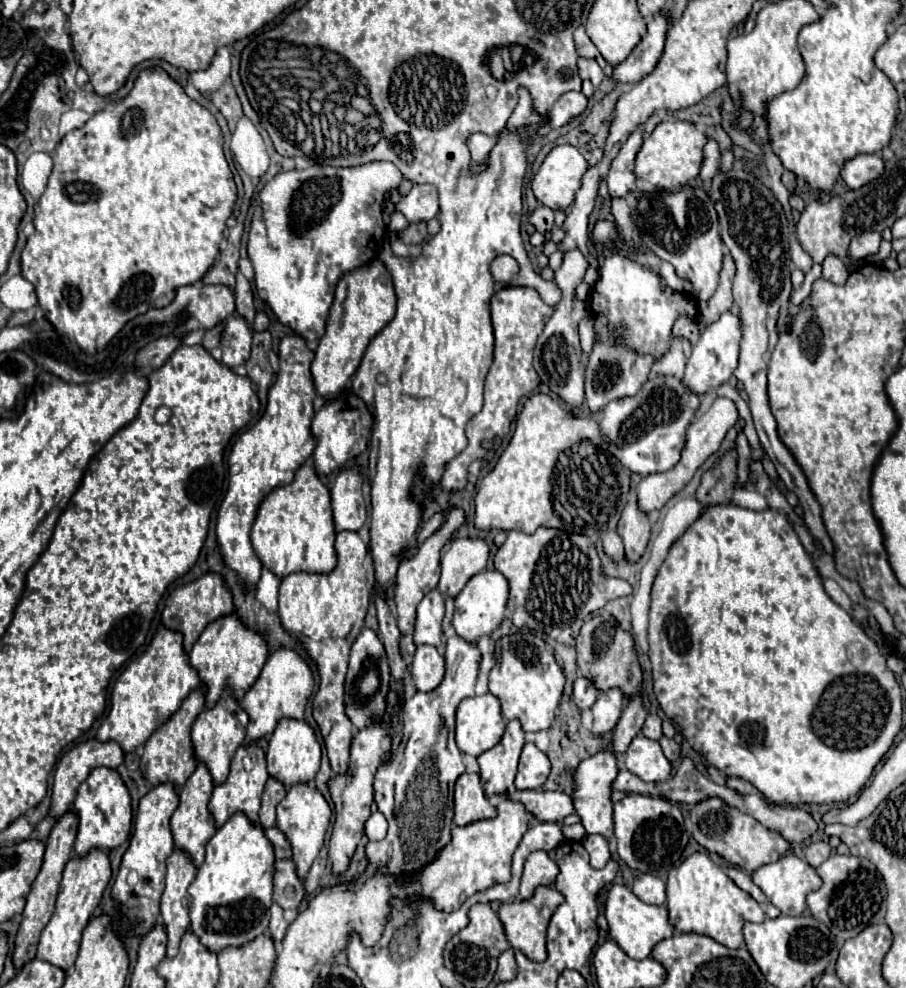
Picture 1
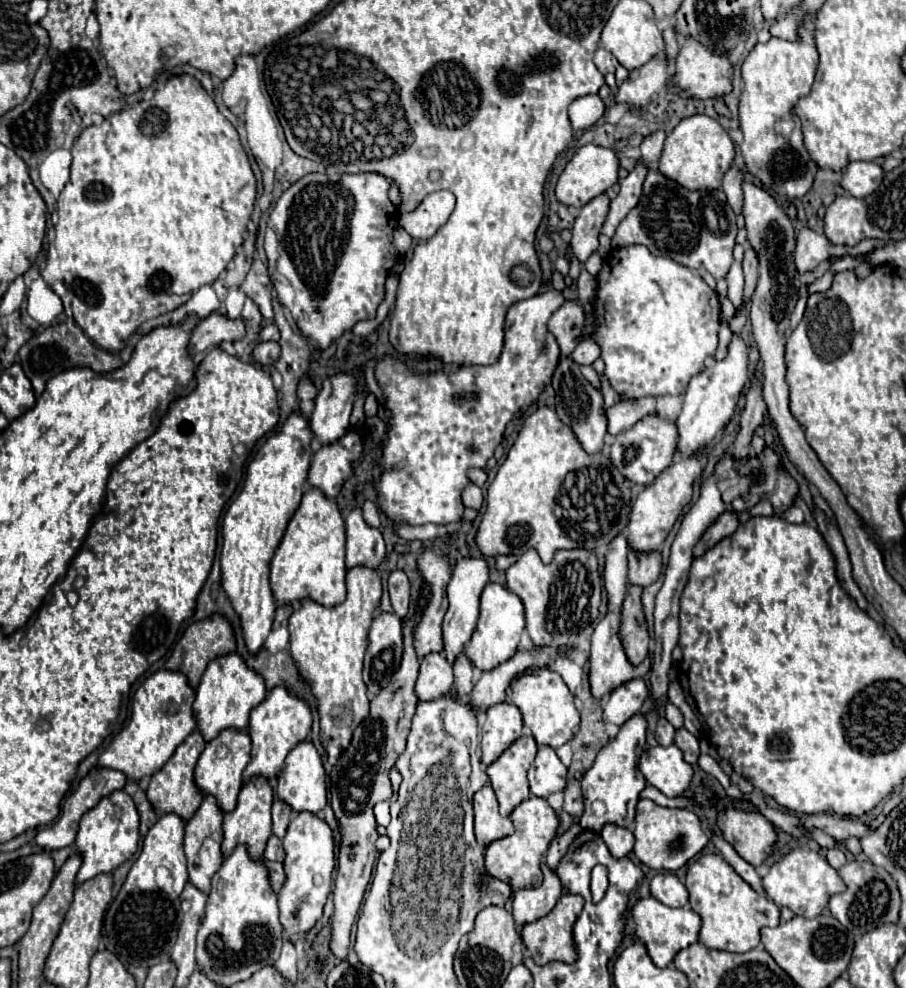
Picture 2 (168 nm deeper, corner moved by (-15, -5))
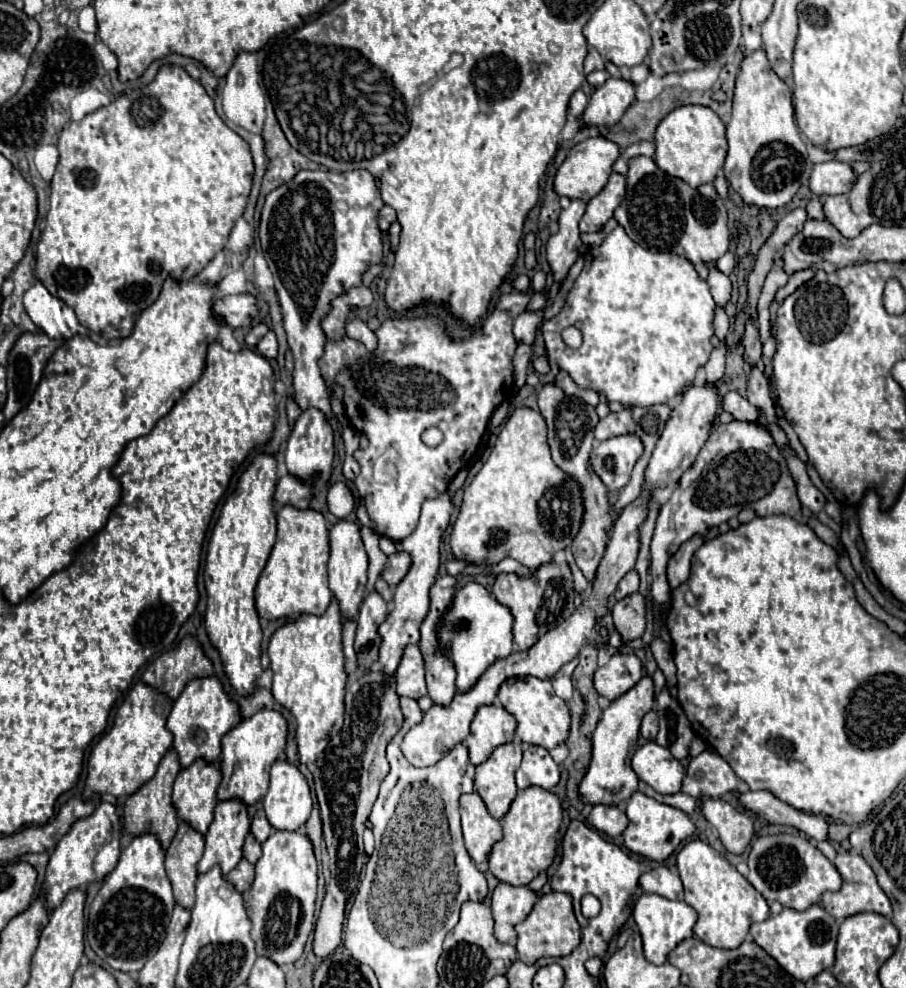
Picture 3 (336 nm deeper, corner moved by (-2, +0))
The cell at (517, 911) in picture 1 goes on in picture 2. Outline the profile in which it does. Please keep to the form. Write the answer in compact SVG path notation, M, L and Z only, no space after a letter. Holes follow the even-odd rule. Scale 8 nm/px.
M563 894L559 898L559 902L555 904L555 908L539 918L537 922L531 922L531 924L525 924L521 928L521 938L527 946L527 950L531 952L531 958L537 962L537 964L549 964L553 960L561 960L561 962L575 962L577 960L577 950L575 950L575 944L573 944L573 924L575 920L579 918L583 910L583 896L573 896L573 894Z

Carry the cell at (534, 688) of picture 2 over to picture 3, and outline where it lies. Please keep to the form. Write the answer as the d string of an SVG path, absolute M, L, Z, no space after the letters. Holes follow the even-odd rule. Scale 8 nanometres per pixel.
M518 677L516 681L504 681L498 689L498 701L504 705L506 711L510 711L516 719L516 735L532 745L540 745L546 749L552 749L556 745L562 745L562 741L568 737L570 729L570 713L564 699L560 699L554 693L554 687L550 679L538 679L538 677Z

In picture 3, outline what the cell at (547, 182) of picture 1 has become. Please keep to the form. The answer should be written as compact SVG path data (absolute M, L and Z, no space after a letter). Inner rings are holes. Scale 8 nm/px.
M588 137L582 143L576 143L570 149L564 163L558 167L558 173L554 177L554 191L560 197L568 197L568 199L584 199L584 201L592 199L604 189L612 173L612 163L618 159L618 155L620 155L618 145L604 137Z

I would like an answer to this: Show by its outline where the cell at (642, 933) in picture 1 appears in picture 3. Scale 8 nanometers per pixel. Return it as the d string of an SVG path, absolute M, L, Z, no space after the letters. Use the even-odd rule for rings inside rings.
M642 893L642 895L636 897L632 917L634 917L634 923L636 923L638 931L640 931L642 943L644 943L644 957L650 963L656 963L656 965L666 963L668 953L682 939L692 937L692 927L696 923L696 911L688 903L684 903L680 899L670 901L670 899L664 899L660 895L650 895L650 893Z

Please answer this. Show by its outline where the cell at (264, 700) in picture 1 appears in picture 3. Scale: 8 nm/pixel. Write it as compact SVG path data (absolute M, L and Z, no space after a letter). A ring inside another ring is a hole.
M262 707L248 719L242 719L236 727L232 727L226 737L222 739L222 783L218 787L218 799L238 797L246 805L254 805L266 795L268 777L272 763L284 753L286 749L286 735L288 735L288 721L276 709Z

